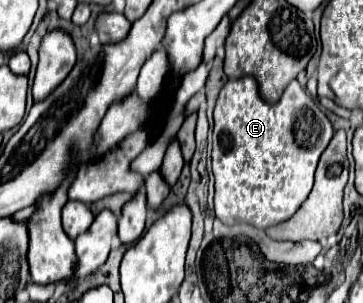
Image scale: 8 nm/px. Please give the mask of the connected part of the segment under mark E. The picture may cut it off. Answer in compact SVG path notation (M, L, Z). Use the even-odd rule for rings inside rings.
M254 77L228 79L218 95L214 109L212 173L216 179L216 217L226 225L250 223L258 229L268 229L290 219L310 195L316 163L330 143L332 135L334 131L328 117L324 115L324 111L320 111L318 103L298 85L298 81L292 81L280 101L272 103L270 107L266 101L260 99Z

